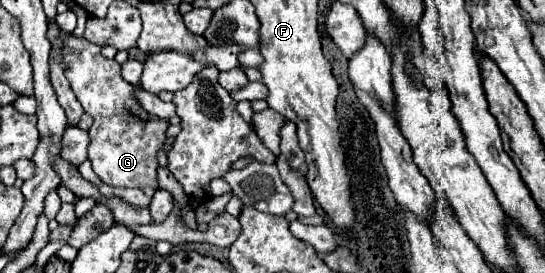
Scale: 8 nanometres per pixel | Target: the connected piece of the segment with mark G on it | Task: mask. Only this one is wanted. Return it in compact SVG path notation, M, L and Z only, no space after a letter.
M65 32L61 34L61 40L65 40L65 48L61 48L65 76L83 110L93 118L93 126L89 130L89 160L95 174L109 186L157 190L157 154L167 142L169 122L149 116L149 112L141 108L141 102L135 96L137 86L121 78L119 62L107 60L101 54L101 46Z

